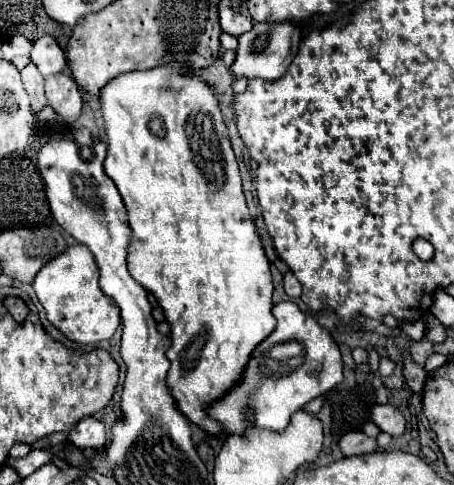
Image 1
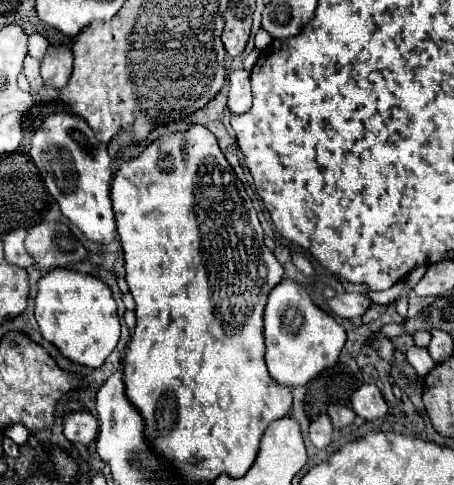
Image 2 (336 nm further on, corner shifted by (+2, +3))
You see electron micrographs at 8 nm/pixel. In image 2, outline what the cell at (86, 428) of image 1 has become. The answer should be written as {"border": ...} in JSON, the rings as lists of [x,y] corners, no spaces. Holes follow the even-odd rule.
{"border":[[[87,410],[71,412],[63,420],[63,434],[73,444],[77,444],[77,442],[91,444],[95,434],[97,434],[97,428],[99,428],[97,418],[91,412],[87,412]]]}

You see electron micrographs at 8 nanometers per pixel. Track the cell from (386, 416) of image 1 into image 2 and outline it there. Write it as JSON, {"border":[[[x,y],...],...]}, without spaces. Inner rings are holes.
{"border":[[[363,384],[351,394],[351,408],[363,420],[385,418],[387,404],[383,400],[381,390],[375,384]]]}

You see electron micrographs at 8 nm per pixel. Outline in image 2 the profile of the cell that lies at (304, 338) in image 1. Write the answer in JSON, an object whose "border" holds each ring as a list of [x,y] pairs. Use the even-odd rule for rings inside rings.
{"border":[[[283,278],[269,294],[265,306],[265,362],[275,382],[283,386],[305,386],[325,368],[337,364],[345,344],[345,330],[323,312],[309,294],[291,278]]]}

